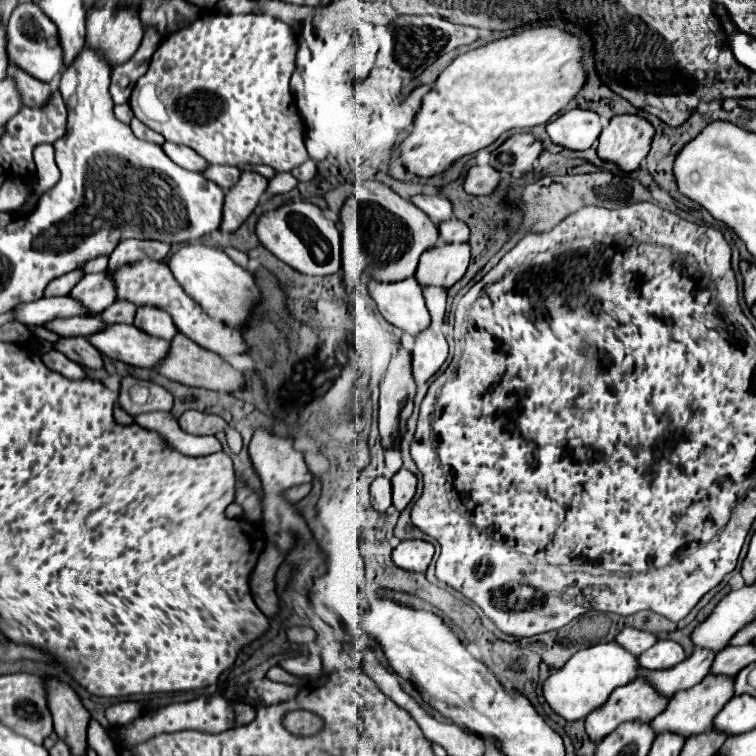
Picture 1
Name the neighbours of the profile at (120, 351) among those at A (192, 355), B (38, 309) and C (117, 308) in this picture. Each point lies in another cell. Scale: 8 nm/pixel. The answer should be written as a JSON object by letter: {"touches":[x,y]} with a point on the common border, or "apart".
{"A":{"touches":[164,357]},"B":"apart","C":{"touches":[118,323]}}

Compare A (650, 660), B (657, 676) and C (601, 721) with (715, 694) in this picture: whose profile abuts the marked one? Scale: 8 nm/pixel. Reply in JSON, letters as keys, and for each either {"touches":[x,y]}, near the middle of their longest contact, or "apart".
{"A":"apart","B":{"touches":[688,687]},"C":{"touches":[661,712]}}

